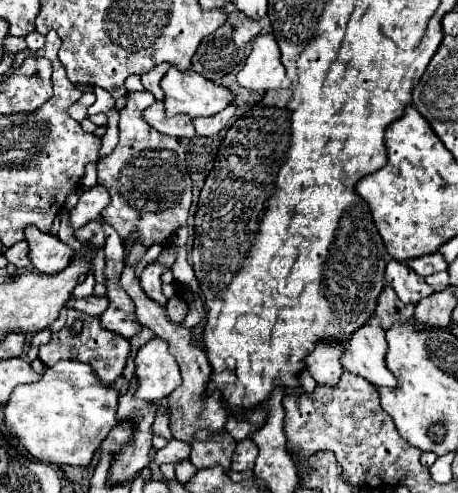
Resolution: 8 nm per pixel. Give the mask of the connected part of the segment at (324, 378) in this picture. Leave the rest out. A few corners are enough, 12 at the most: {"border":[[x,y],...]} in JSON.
{"border":[[316,342],[304,358],[318,384],[334,386],[342,376],[340,344]]}

